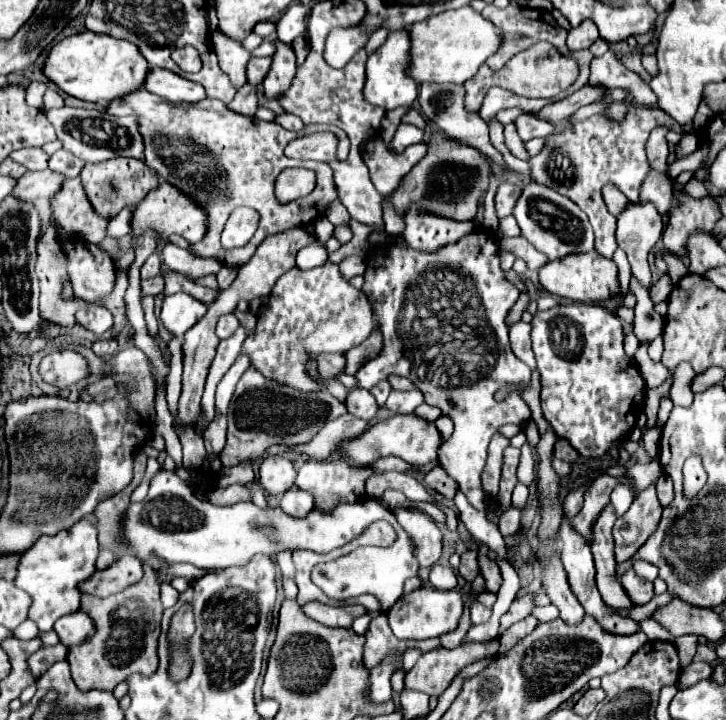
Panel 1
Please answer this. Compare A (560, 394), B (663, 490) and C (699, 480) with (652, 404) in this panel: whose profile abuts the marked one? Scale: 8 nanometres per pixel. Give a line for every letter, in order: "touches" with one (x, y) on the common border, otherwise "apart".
A: touches (643, 399)
B: apart
C: apart

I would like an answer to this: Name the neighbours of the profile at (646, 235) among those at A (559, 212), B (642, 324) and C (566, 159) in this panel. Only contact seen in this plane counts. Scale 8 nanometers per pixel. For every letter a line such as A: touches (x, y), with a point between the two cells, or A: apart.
A: apart
B: touches (639, 283)
C: touches (615, 231)

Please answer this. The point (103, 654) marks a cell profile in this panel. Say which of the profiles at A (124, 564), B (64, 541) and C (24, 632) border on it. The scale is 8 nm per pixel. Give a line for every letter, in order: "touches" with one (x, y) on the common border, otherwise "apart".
A: touches (117, 591)
B: touches (80, 600)
C: apart

